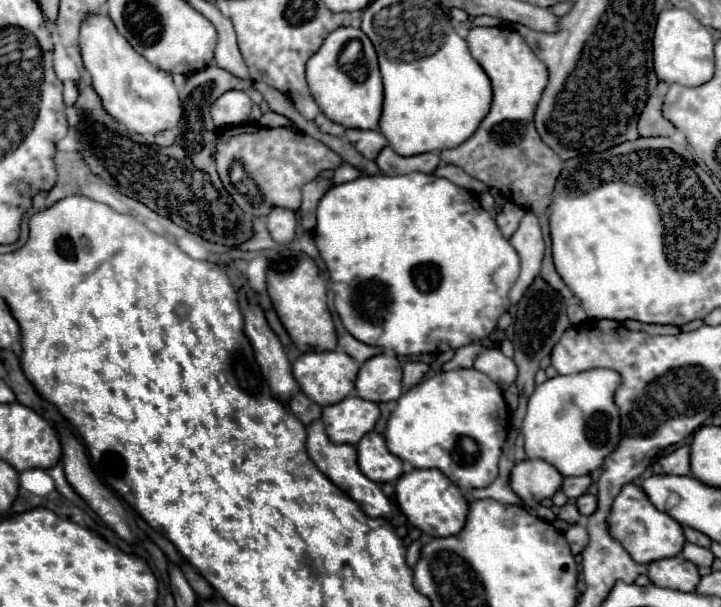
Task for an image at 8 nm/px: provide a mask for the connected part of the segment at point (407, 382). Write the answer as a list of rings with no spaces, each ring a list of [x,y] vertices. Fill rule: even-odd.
[[[405,362],[405,366],[403,366],[403,388],[407,390],[407,388],[419,384],[425,378],[427,370],[429,370],[429,366],[425,362]]]

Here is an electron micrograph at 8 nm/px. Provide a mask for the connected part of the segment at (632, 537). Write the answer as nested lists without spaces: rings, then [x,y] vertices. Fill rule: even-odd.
[[[625,484],[619,496],[613,500],[609,516],[607,516],[609,534],[627,550],[627,554],[637,564],[649,564],[661,558],[677,556],[683,550],[685,536],[679,522],[675,522],[665,512],[659,512],[645,496],[645,492],[637,484]]]

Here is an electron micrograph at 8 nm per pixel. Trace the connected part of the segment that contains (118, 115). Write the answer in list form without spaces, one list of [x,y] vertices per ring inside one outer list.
[[[103,14],[85,16],[81,24],[79,48],[83,64],[91,74],[95,92],[101,96],[105,110],[123,124],[129,132],[137,134],[157,134],[175,128],[181,120],[181,100],[173,84],[173,76],[165,70],[155,68],[143,56],[139,56],[131,44],[117,32],[113,20]]]

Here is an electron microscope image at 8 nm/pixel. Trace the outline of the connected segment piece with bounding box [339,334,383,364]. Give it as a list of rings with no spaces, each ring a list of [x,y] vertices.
[[[343,334],[339,338],[339,348],[343,348],[343,352],[347,352],[359,364],[363,364],[365,360],[369,360],[369,358],[373,358],[373,356],[383,352],[381,348],[375,348],[375,346],[369,346],[369,344],[363,344],[363,342],[355,340],[351,334]]]

